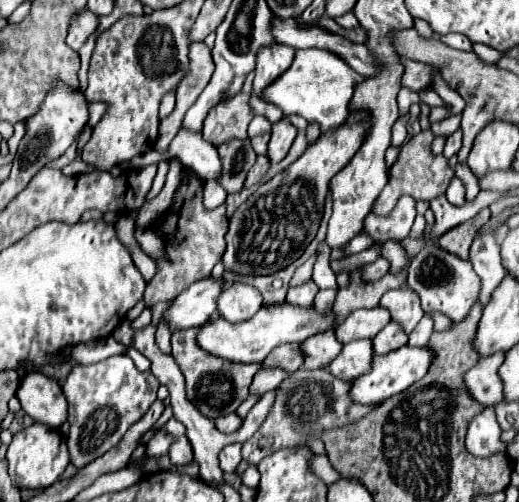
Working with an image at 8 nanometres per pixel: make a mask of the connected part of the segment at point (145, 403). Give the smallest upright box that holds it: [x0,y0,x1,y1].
[62,355,158,467]

